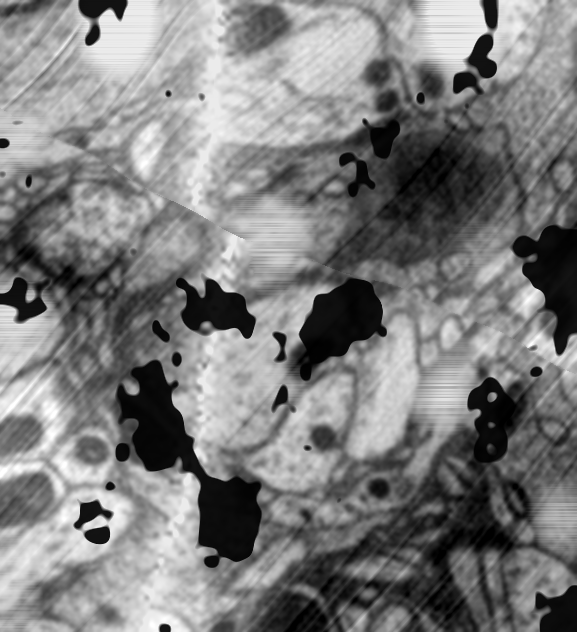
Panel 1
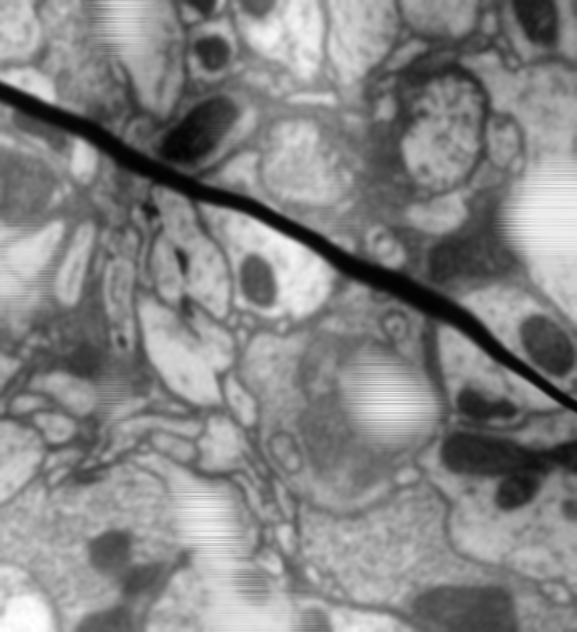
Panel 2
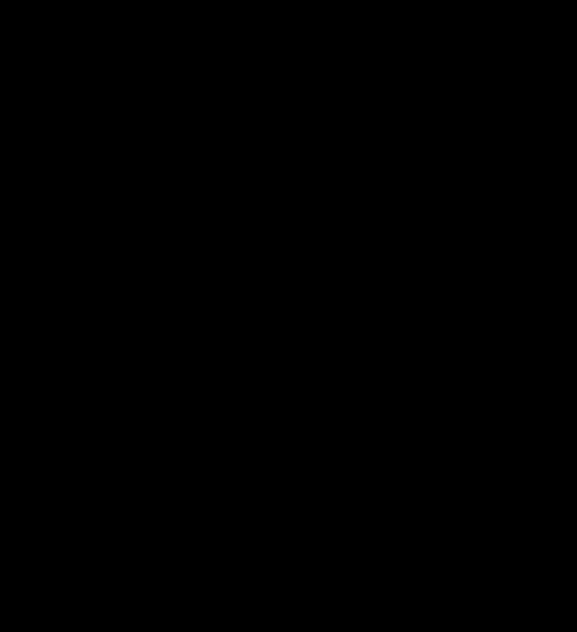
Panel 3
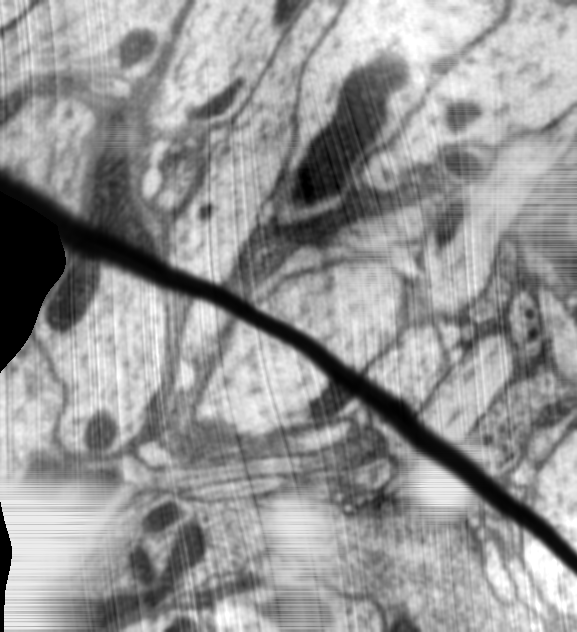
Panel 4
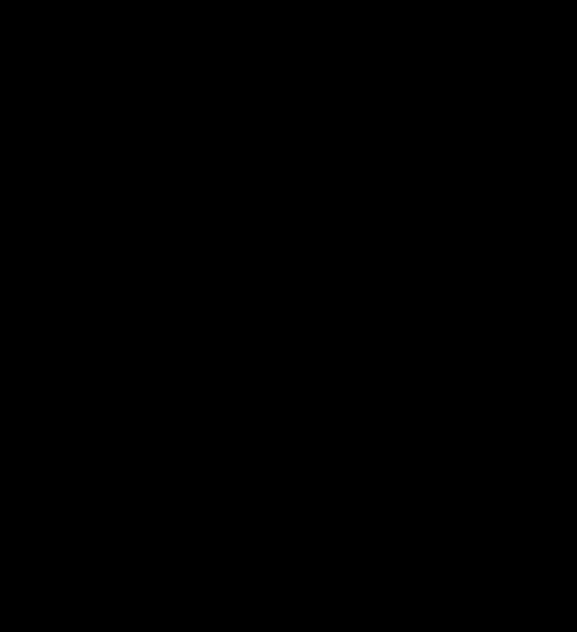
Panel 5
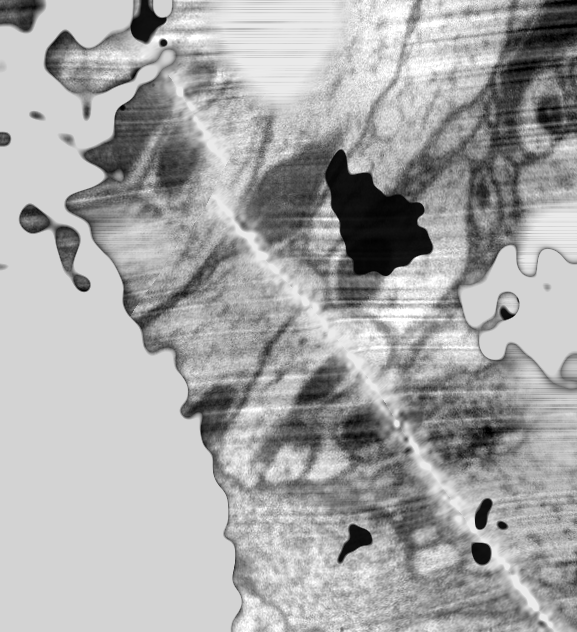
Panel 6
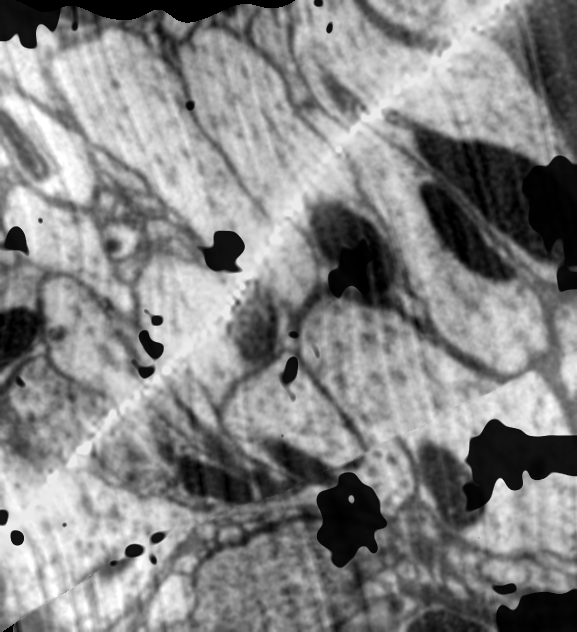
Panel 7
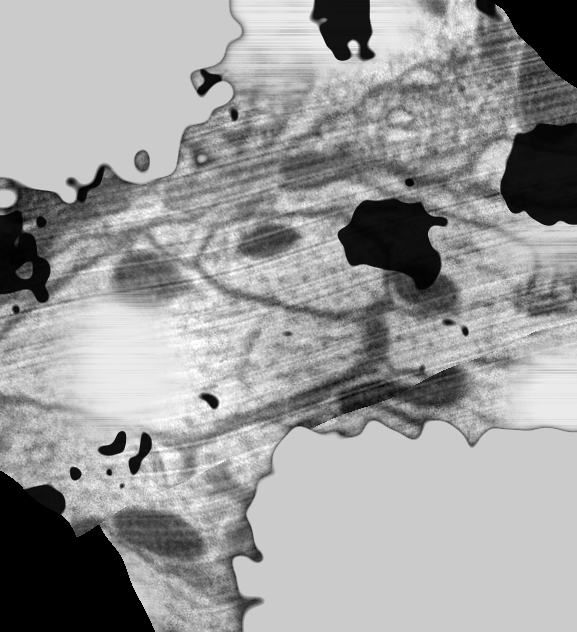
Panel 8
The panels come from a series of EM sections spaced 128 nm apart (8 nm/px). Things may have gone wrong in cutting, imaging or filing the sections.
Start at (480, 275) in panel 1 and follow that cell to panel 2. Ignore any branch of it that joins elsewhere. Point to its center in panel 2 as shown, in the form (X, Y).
(224, 452)

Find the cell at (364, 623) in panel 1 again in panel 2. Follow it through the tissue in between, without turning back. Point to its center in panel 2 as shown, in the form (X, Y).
(32, 257)

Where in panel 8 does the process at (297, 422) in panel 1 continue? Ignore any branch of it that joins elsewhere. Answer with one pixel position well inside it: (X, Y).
(320, 262)

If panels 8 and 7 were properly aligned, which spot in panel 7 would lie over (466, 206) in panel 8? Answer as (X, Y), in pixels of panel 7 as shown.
(142, 359)

